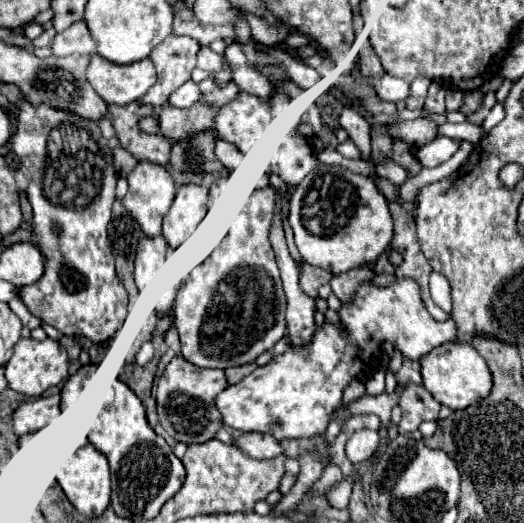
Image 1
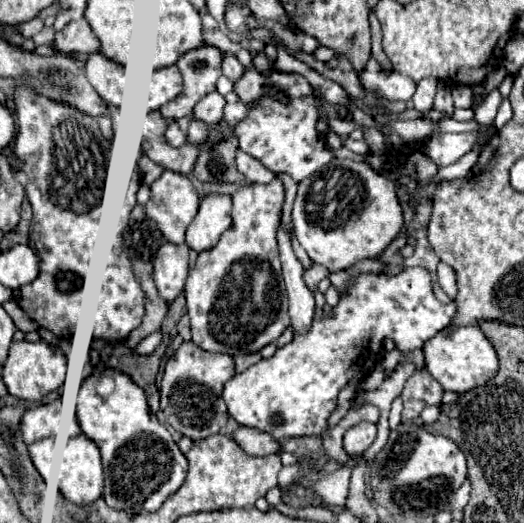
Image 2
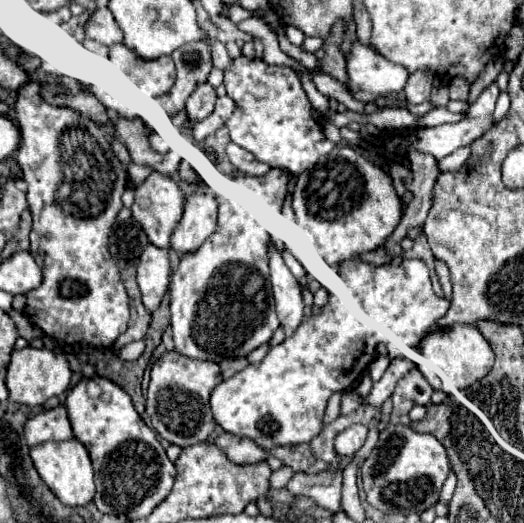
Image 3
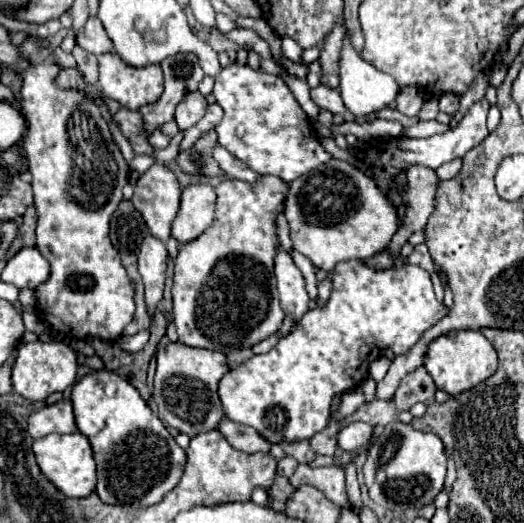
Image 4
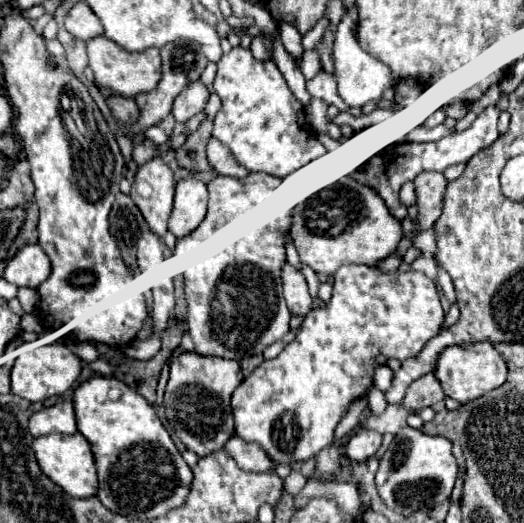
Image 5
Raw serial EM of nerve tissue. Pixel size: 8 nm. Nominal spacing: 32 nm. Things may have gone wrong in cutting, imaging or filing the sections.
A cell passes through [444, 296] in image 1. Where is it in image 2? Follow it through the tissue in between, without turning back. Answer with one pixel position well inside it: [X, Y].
[447, 275]

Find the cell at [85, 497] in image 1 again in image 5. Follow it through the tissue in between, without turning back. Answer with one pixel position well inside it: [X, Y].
[68, 461]

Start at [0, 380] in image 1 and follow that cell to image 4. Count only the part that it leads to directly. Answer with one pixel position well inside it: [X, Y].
[0, 381]

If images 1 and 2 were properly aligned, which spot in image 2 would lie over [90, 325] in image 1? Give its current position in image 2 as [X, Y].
[99, 326]

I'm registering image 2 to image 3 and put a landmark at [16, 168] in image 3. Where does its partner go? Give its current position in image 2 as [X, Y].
[14, 160]

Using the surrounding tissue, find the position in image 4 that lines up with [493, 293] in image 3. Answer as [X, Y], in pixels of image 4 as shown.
[495, 299]

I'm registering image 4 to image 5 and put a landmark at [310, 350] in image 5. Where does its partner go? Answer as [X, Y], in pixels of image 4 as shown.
[306, 347]

